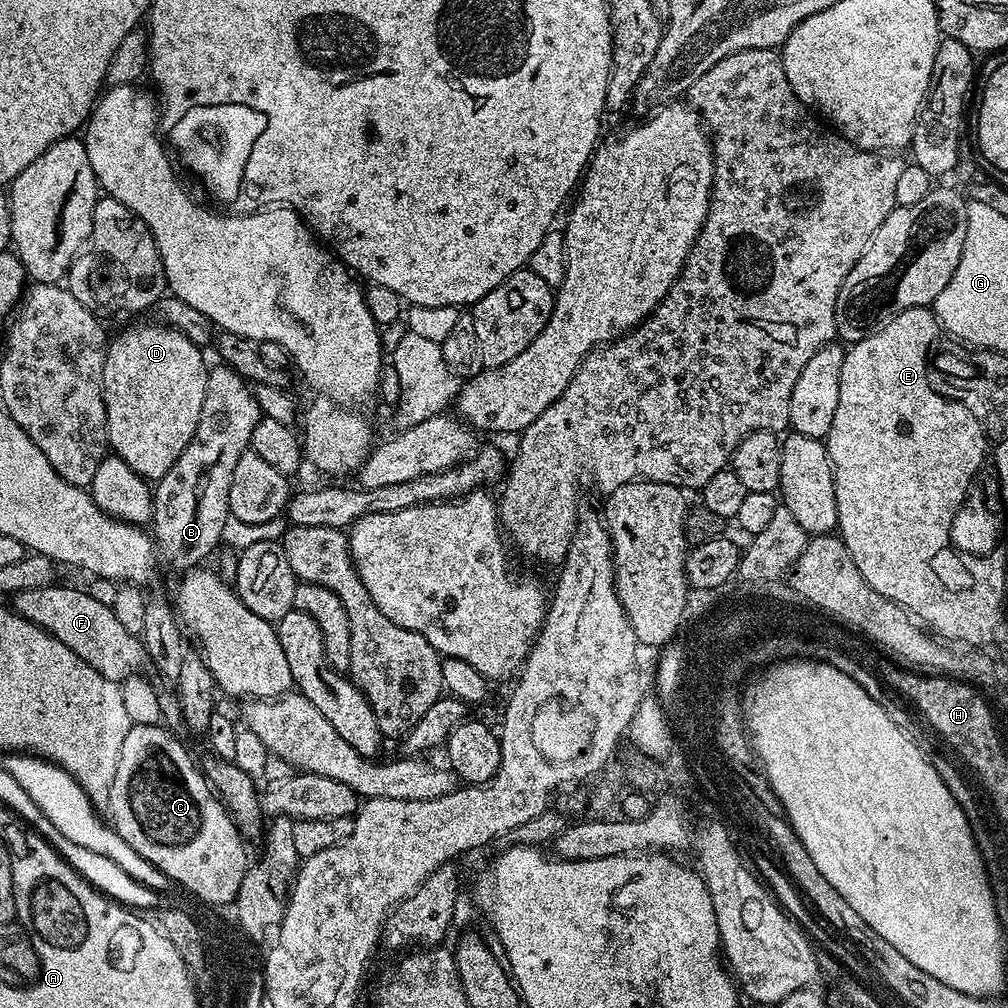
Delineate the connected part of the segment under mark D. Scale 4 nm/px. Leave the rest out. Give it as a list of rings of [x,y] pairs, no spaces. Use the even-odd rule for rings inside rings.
[[[155,322],[156,324],[136,324],[133,328],[128,328],[125,332],[120,332],[116,337],[114,335],[107,341],[108,353],[105,356],[105,373],[102,374],[104,383],[104,400],[106,406],[106,418],[108,419],[108,447],[115,455],[120,456],[122,462],[130,466],[130,469],[136,471],[138,475],[144,477],[148,482],[155,482],[162,479],[166,470],[178,462],[182,450],[194,438],[194,430],[198,426],[198,418],[202,414],[202,402],[206,398],[206,382],[210,371],[209,365],[204,365],[205,353],[186,334],[182,334],[178,329],[172,328],[166,323]]]

